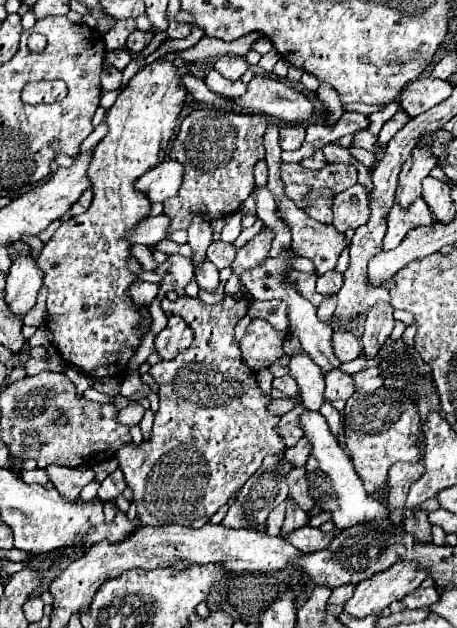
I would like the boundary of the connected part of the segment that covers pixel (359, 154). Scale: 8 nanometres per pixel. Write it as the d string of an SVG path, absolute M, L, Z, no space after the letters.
M350 147L348 151L352 153L352 157L354 157L358 163L362 163L362 165L366 165L366 167L372 167L372 165L374 165L374 161L376 161L372 151L366 151L366 149L358 149L358 147Z

